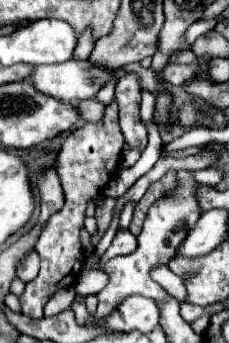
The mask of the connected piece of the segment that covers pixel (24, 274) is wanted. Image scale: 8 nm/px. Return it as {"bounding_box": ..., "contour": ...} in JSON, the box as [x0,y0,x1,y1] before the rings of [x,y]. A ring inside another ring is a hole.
{"bounding_box":[16,250,40,282],"contour":[[[34,250],[28,252],[26,258],[20,262],[20,266],[18,266],[18,270],[16,270],[16,276],[18,276],[20,280],[24,280],[24,282],[34,280],[34,278],[38,276],[38,264],[40,264],[38,254],[36,254]]]}

